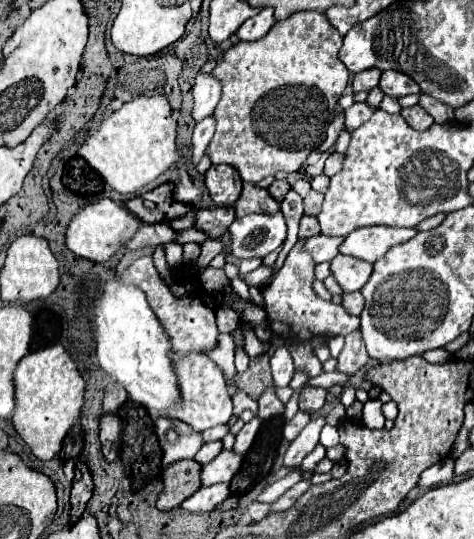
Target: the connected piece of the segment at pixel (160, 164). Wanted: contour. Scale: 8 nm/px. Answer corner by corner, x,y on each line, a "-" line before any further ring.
165,96
133,98
99,126
99,130
81,146
81,154
91,160
89,164
121,194
133,194
157,180
181,160
177,152
177,120
173,118
169,100

